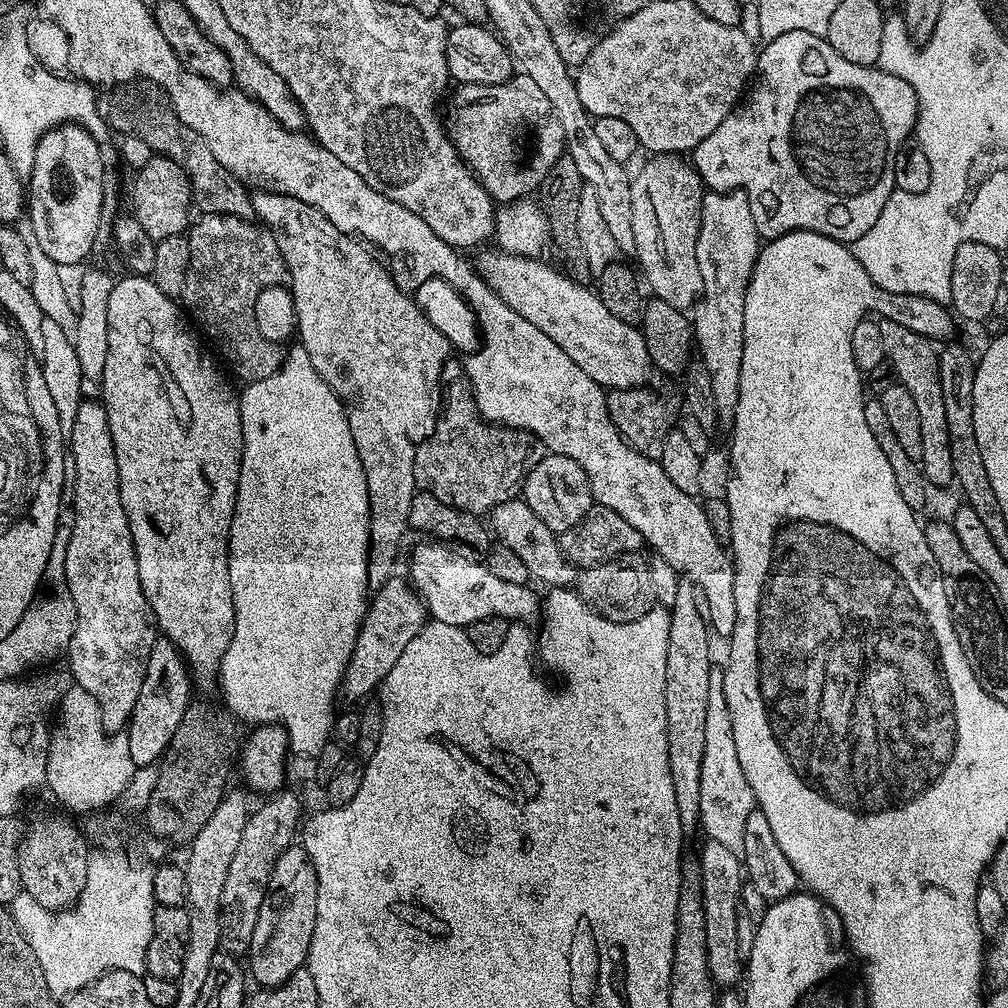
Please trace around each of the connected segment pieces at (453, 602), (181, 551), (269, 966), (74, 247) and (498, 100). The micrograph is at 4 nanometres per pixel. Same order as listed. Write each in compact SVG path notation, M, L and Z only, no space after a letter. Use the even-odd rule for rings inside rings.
M443 542L424 543L428 544L420 544L413 550L406 576L435 623L467 629L469 624L491 616L501 616L509 622L528 622L535 612L537 615L541 611L541 597L536 597L528 584L494 578L487 563L469 560Z
M127 274L117 279L110 290L110 303L106 305L108 323L108 349L106 350L106 370L102 387L102 403L110 422L110 438L114 438L114 454L118 458L118 478L120 497L130 522L130 534L134 542L134 554L138 558L138 578L142 582L142 594L146 594L152 611L152 619L163 639L170 641L190 665L191 679L198 685L208 684L217 679L220 663L234 638L234 602L230 590L230 570L228 569L228 535L234 514L234 502L238 494L240 463L244 453L242 438L242 418L240 417L240 397L237 389L228 385L228 380L212 365L212 360L200 349L198 341L192 337L190 329L180 317L181 309L173 297L162 294L149 277Z
M289 850L280 855L272 871L272 881L258 910L254 938L246 953L246 968L261 989L276 988L286 982L300 968L305 967L318 914L318 878L308 857ZM248 960L248 964L247 964Z
M60 124L40 139L32 177L26 181L26 219L34 226L46 258L67 266L80 264L91 254L104 216L105 171L98 142L85 128Z
M523 74L513 75L504 84L461 84L455 90L452 105L448 108L448 120L446 116L446 131L461 160L472 169L472 175L492 195L493 201L506 205L513 200L531 197L546 174L550 174L550 166L554 166L554 162L566 152L560 124L528 124L528 119L544 120L552 116L546 94L534 86L534 78Z

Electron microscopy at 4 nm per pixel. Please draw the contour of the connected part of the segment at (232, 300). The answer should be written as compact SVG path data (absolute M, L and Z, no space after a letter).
M201 215L200 220L196 221L189 227L187 233L188 245L190 246L190 266L187 267L186 285L183 287L183 294L181 296L182 304L185 309L190 308L199 324L207 330L207 332L216 340L221 352L224 354L229 366L233 372L241 379L241 383L252 383L254 381L261 381L268 378L271 374L276 373L283 364L284 350L283 347L274 341L270 341L258 330L258 324L255 320L255 304L260 292L266 287L285 285L288 279L288 267L285 264L285 259L282 258L281 251L278 249L278 244L273 238L273 234L263 225L247 220L239 219L237 216L220 216L220 215Z

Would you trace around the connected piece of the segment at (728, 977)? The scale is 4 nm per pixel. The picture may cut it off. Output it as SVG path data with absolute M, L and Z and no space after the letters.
M705 839L703 843L704 849L698 853L698 859L702 874L700 901L706 918L708 969L717 985L736 986L742 980L742 953L738 950L736 921L741 911L742 860L719 842Z

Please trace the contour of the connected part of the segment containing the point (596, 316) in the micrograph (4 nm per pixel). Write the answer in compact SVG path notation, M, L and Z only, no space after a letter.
M491 251L474 260L480 277L494 290L494 294L498 294L498 298L502 298L502 302L506 302L506 306L510 306L510 310L522 314L526 322L538 326L546 338L551 338L559 348L566 350L566 355L574 358L578 367L586 370L586 374L590 374L601 388L638 388L649 383L648 351L644 333L637 325L614 318L591 287L573 280L563 271L560 273L547 268L541 259Z

